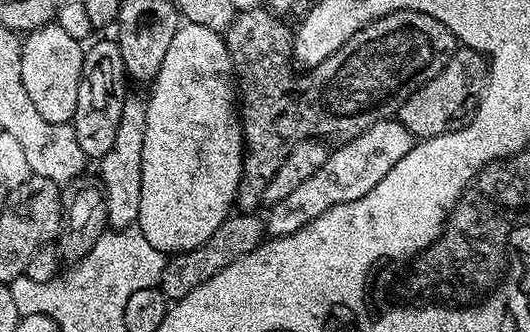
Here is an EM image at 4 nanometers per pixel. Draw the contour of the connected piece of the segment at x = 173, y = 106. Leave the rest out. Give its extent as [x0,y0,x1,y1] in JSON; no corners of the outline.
[137,24,245,255]

